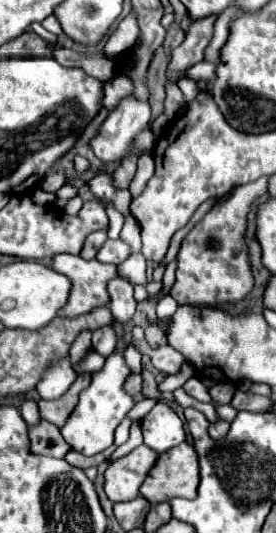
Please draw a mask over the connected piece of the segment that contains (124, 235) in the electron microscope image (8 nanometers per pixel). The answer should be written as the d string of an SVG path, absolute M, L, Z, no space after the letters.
M128 216L126 218L126 222L124 222L124 228L122 228L122 232L120 232L120 238L130 246L130 250L132 250L132 254L136 254L136 252L140 252L140 248L142 248L142 240L140 240L140 228L138 228L138 222L132 218L132 216Z

